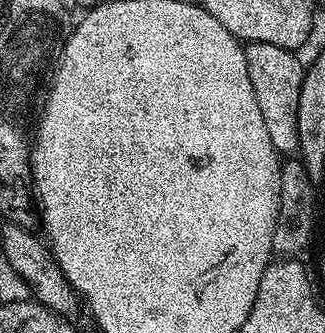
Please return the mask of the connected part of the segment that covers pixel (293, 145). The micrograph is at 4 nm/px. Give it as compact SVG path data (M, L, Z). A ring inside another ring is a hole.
M250 41L245 45L245 54L247 75L251 75L251 87L255 87L255 99L259 99L259 111L263 111L271 147L275 147L279 155L296 154L299 150L299 91L303 91L306 66L303 61L301 65L294 50L275 47L275 43Z

